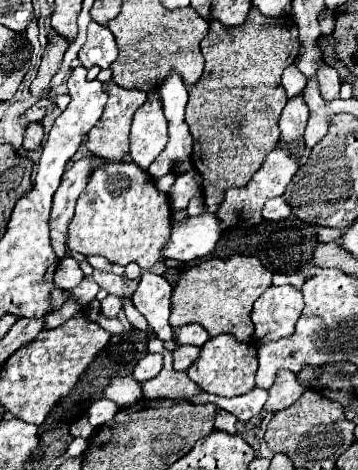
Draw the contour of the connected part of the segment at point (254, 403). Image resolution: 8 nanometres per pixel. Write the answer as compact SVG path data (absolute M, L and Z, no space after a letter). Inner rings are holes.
M254 389L254 391L250 391L250 393L242 395L242 397L230 397L230 399L202 393L202 395L198 395L194 399L194 403L214 403L214 405L234 413L240 421L248 421L248 419L256 417L262 411L266 399L268 399L268 391L266 389Z

